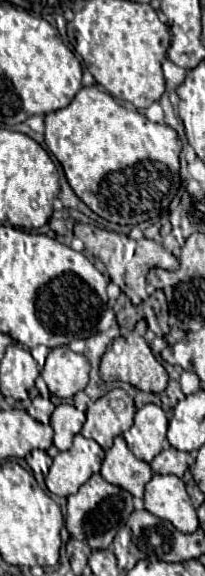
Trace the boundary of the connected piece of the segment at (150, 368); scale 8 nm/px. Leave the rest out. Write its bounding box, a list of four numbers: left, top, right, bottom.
[100,321,168,393]

